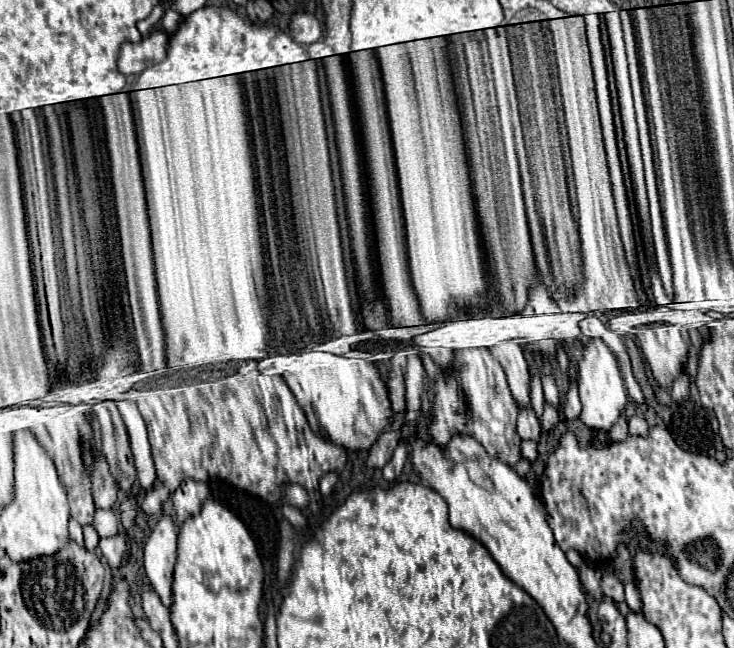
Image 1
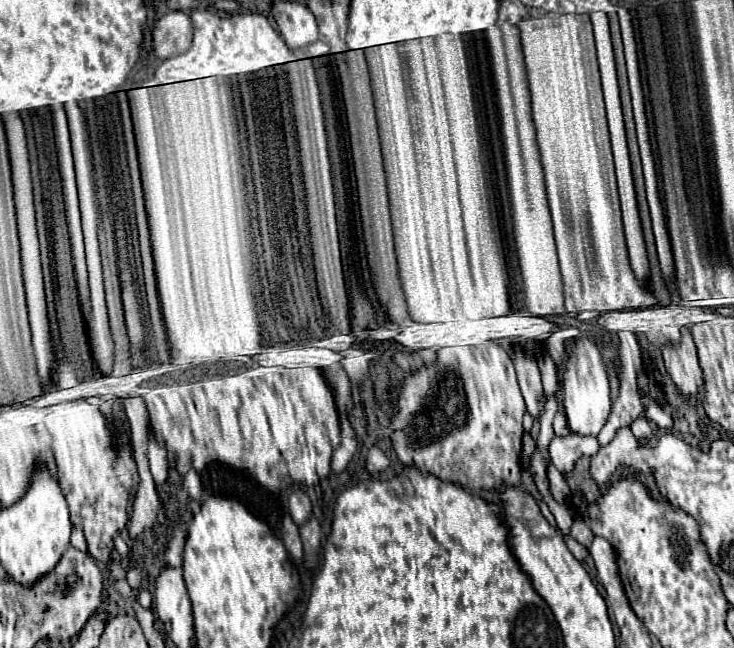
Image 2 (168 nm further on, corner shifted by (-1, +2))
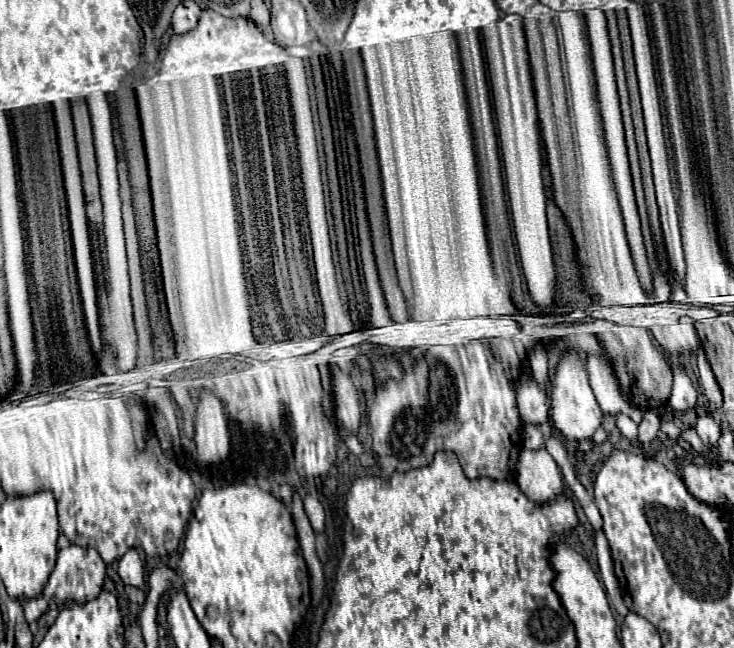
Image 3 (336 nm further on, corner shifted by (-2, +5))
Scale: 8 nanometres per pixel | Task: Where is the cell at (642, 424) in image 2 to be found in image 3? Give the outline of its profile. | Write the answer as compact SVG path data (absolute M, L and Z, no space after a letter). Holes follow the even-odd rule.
M648 410L638 424L638 440L642 444L650 444L660 434L660 414L654 410Z

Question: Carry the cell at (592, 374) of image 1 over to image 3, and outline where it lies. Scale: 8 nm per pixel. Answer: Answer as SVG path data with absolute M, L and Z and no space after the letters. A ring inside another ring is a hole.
M576 352L562 356L556 366L556 374L552 380L552 394L550 394L550 420L554 430L568 440L582 440L594 434L594 430L602 424L602 418L604 416L588 384L584 360Z

